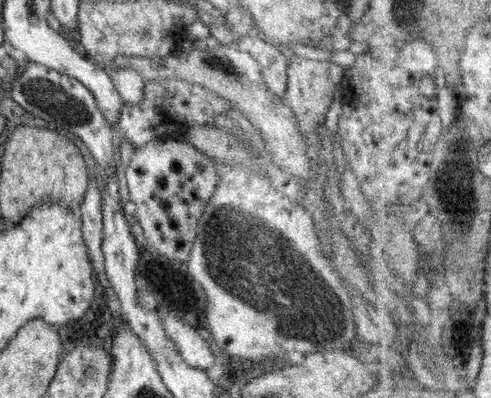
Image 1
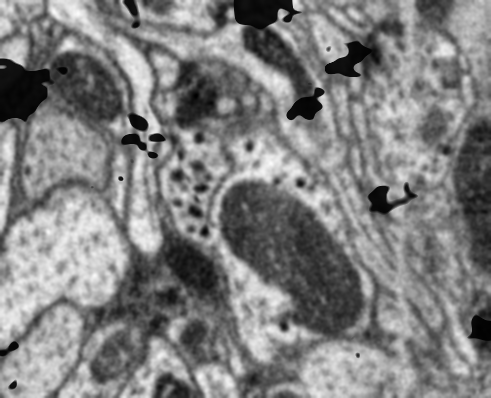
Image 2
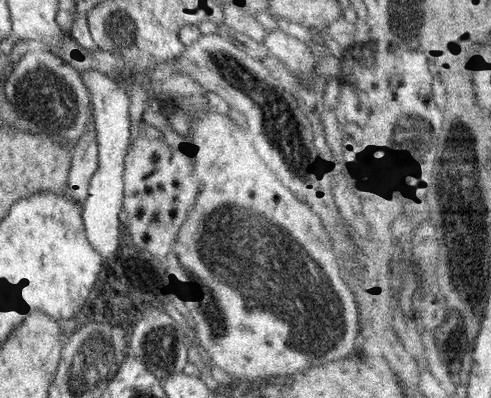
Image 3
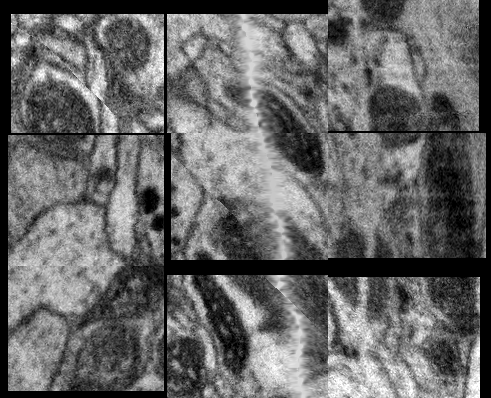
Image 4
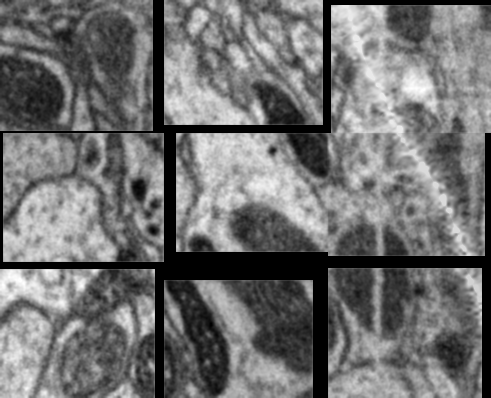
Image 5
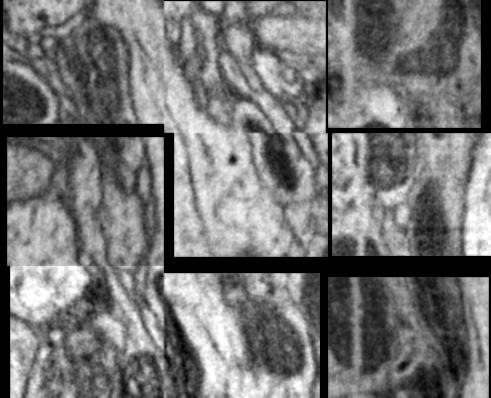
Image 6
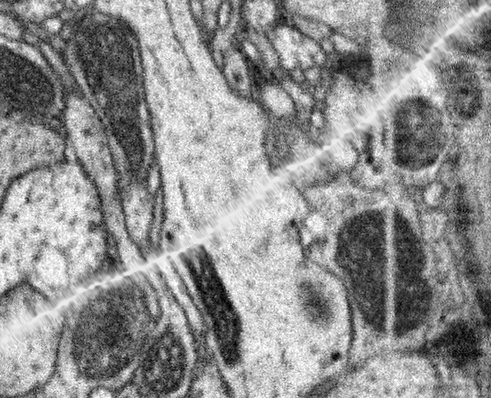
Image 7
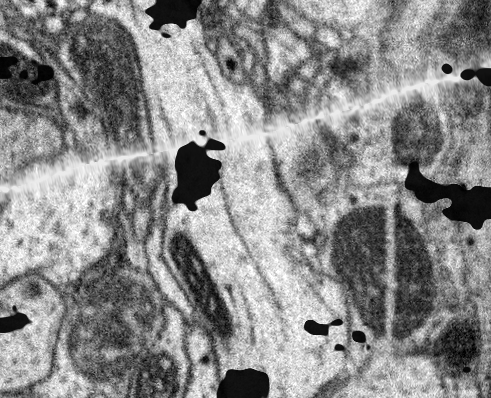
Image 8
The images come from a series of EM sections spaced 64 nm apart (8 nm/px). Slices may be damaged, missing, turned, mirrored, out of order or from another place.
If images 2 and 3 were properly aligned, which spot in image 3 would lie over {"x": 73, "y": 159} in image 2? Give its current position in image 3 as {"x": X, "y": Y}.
{"x": 36, "y": 179}

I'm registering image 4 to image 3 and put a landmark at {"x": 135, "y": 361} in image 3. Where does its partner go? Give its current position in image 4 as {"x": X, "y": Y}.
{"x": 154, "y": 364}

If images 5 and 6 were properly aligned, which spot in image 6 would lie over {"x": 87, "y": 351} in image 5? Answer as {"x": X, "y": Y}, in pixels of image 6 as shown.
{"x": 70, "y": 366}

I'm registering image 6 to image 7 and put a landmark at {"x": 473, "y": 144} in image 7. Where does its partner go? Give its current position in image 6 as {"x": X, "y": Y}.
{"x": 444, "y": 165}

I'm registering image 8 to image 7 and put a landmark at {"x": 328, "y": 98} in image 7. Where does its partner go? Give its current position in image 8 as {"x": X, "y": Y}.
{"x": 323, "y": 98}

